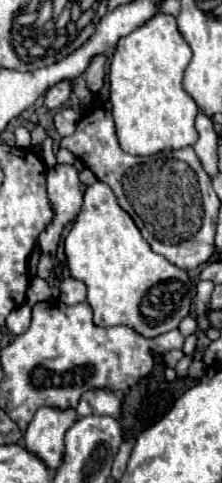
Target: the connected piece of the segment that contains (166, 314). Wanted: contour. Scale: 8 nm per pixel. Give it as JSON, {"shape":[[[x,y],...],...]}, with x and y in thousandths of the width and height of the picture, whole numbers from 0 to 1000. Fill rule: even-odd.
{"shape":[[[432,375],[378,395],[369,433],[288,516],[315,569],[396,594],[387,623],[423,644],[432,673],[577,673],[649,698],[703,698],[793,681],[856,648],[865,582],[847,565],[676,516],[595,449],[532,424],[495,383]]]}

